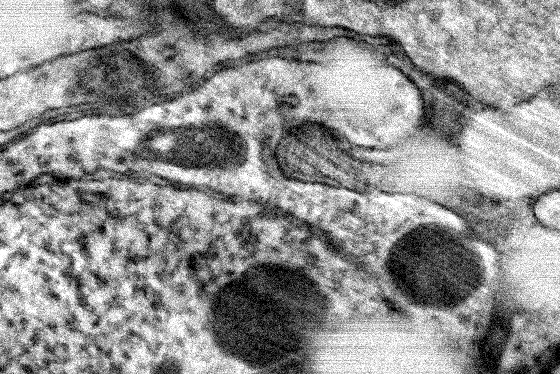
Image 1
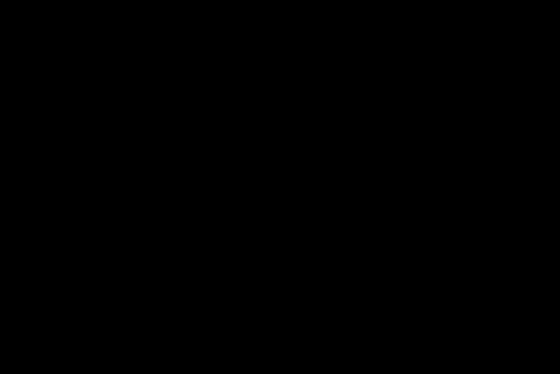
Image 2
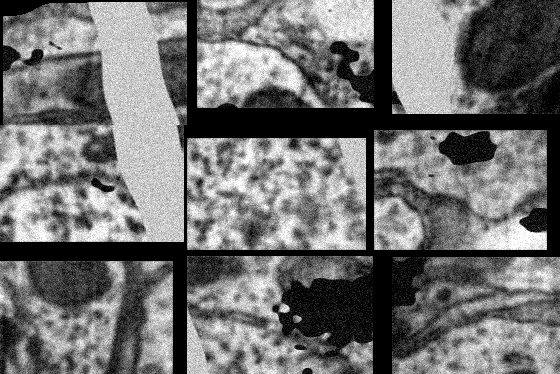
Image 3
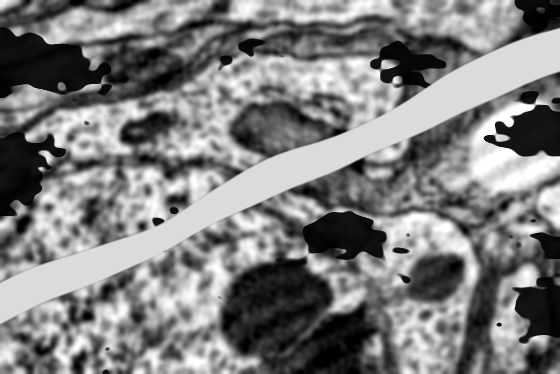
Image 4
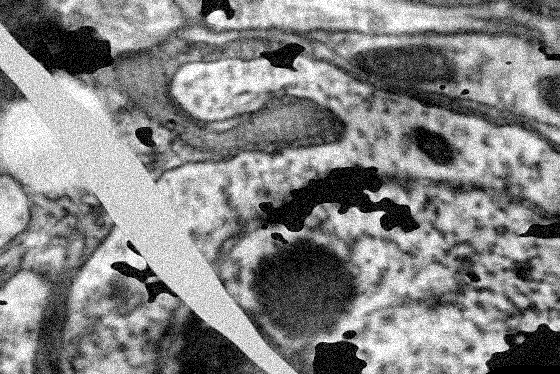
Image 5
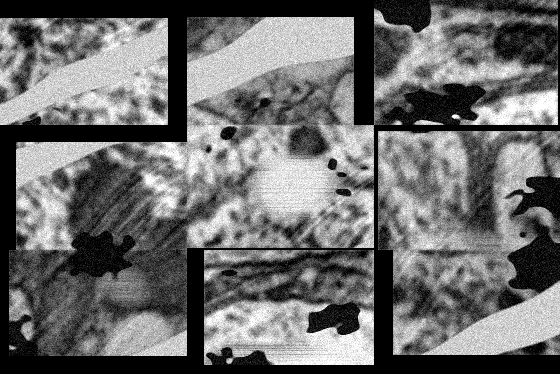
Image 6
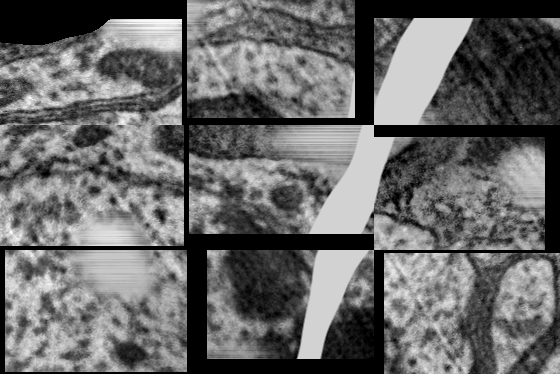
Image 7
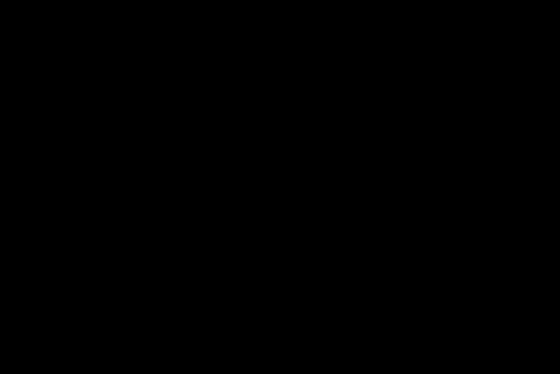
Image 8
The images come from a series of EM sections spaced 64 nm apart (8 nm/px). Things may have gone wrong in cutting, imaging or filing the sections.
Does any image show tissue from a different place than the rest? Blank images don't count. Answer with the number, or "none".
none

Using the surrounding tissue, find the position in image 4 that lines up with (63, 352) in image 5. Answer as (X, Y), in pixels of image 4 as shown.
(458, 339)

